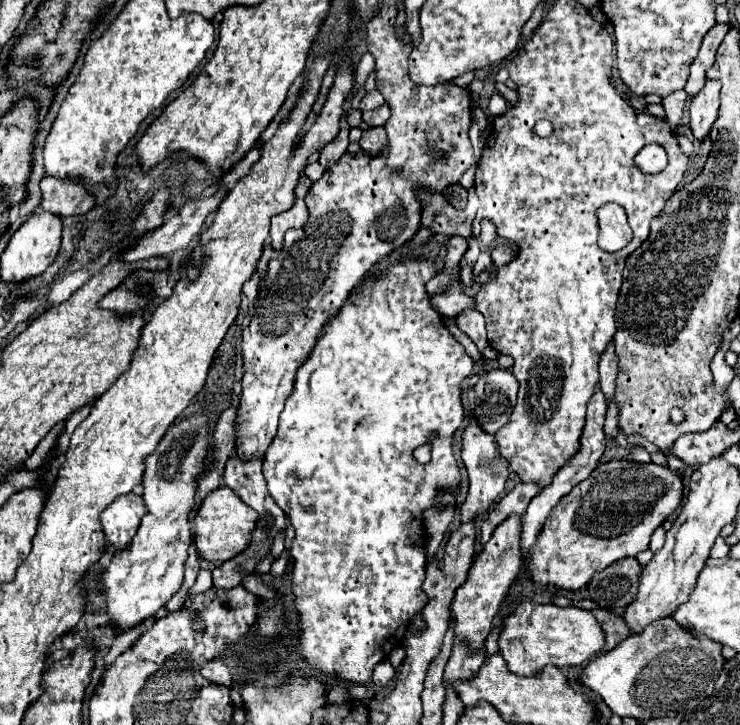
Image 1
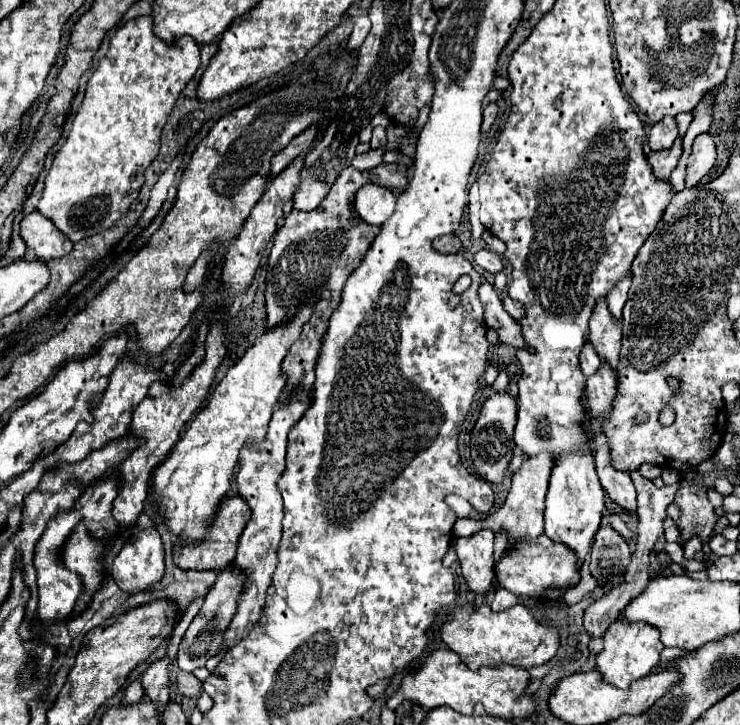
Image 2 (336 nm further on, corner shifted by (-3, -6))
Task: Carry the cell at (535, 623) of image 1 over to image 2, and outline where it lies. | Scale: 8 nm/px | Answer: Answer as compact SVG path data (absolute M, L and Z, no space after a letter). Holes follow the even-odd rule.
M465 604L443 622L441 638L453 652L461 656L461 660L471 670L499 664L511 664L521 668L541 666L549 662L561 646L559 630L545 620L537 620L533 612L523 604L515 604L503 612L493 612L487 604L479 606L477 610Z

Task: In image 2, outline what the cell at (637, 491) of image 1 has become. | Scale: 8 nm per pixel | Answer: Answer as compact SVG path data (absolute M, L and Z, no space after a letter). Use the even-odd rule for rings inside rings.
M547 536L515 542L495 564L495 576L499 586L515 596L541 596L549 588L573 588L581 580L575 552Z

